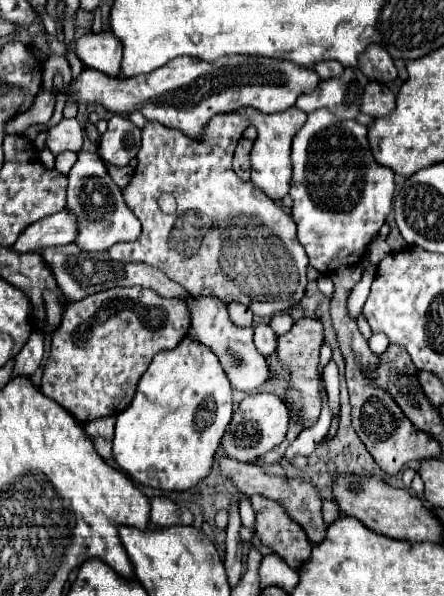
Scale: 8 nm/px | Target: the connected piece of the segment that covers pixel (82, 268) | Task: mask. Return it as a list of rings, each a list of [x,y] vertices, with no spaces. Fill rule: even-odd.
[[[63,245],[59,249],[47,249],[47,253],[41,253],[43,259],[47,259],[47,265],[51,265],[51,271],[55,273],[55,279],[59,283],[59,289],[69,301],[81,301],[87,295],[111,289],[111,287],[131,287],[131,285],[141,285],[157,291],[163,297],[169,299],[183,299],[185,289],[171,279],[167,279],[159,269],[151,269],[147,265],[123,265],[119,261],[111,261],[107,257],[107,251],[103,253],[83,253],[81,249],[75,249],[75,245]]]

